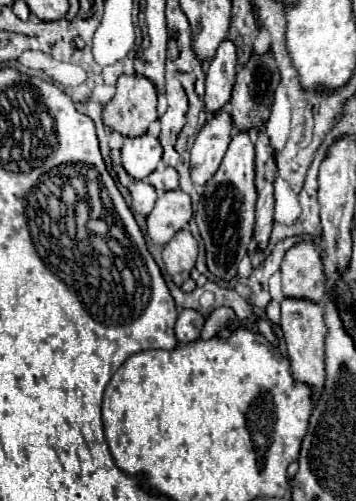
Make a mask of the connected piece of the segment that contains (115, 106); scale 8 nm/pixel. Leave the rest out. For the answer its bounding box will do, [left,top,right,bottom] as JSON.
[103,76,157,136]

